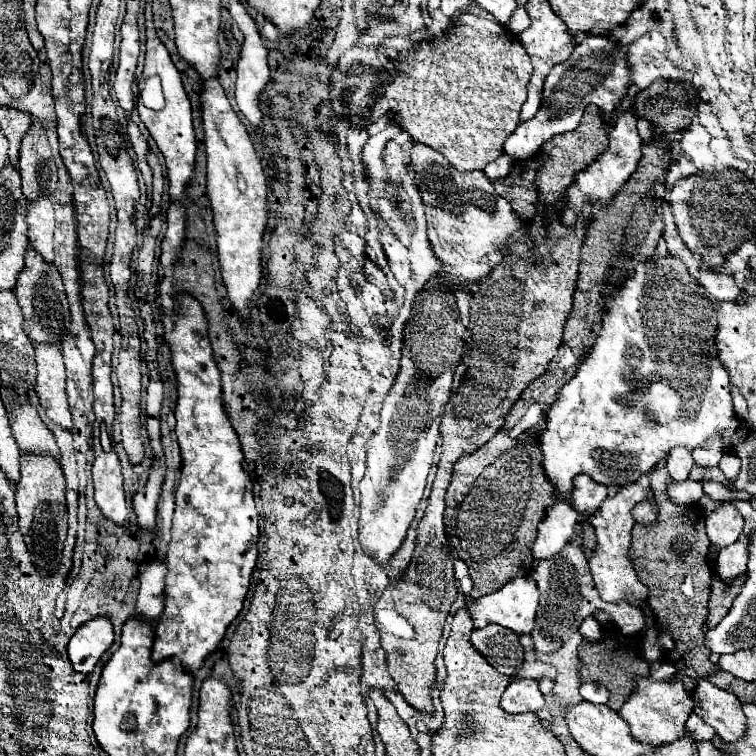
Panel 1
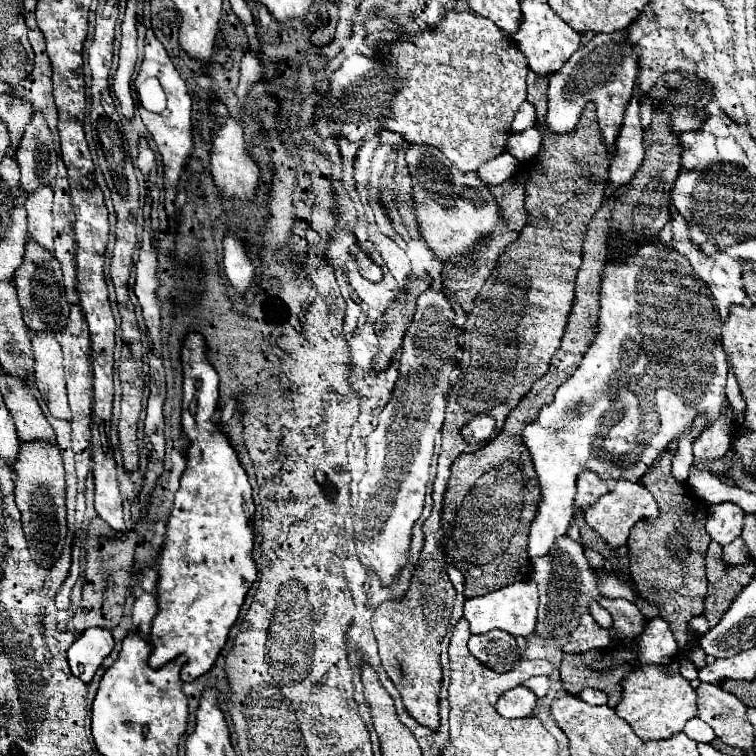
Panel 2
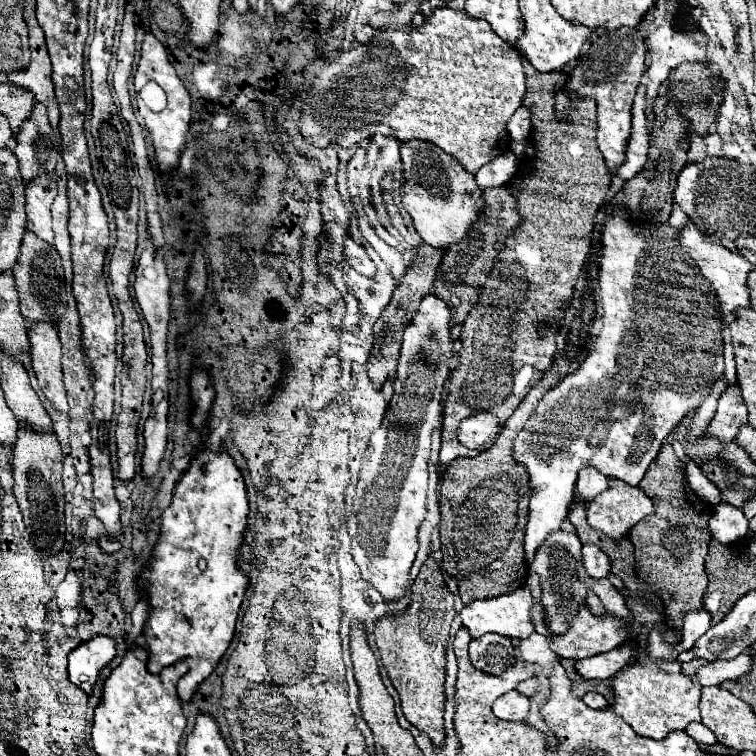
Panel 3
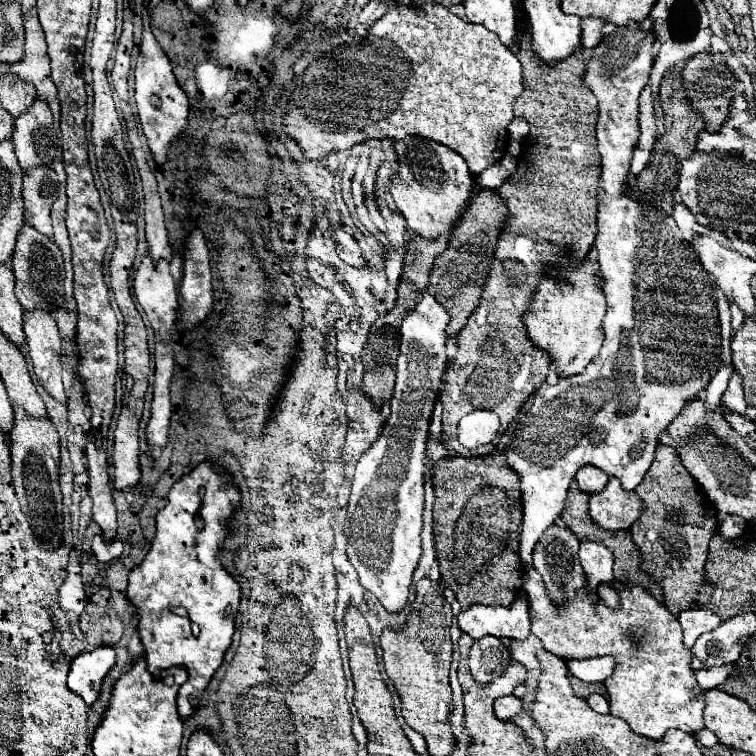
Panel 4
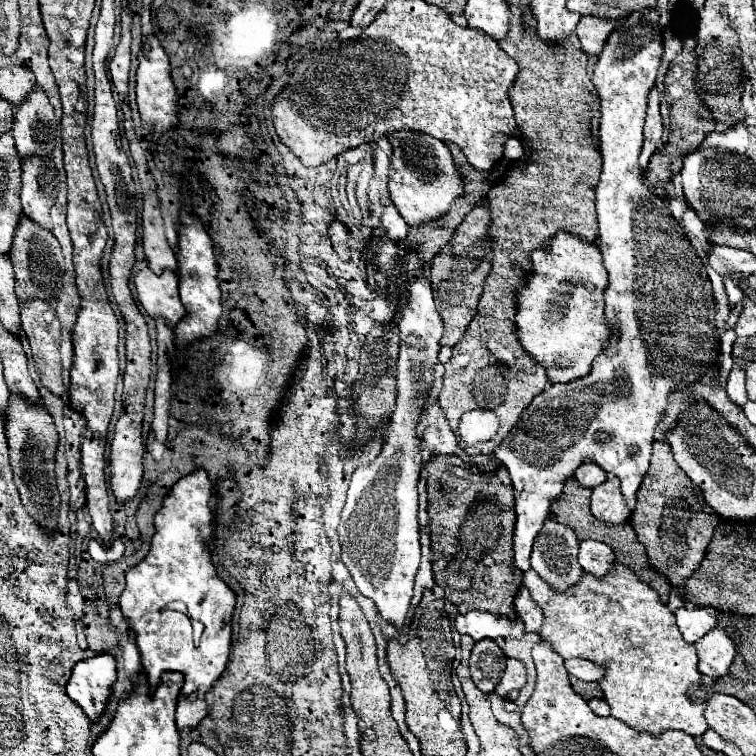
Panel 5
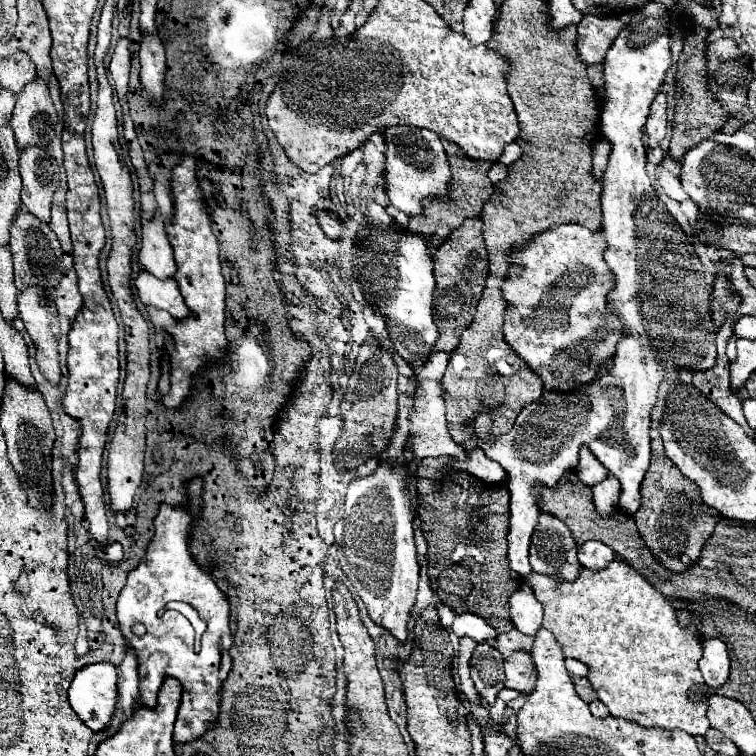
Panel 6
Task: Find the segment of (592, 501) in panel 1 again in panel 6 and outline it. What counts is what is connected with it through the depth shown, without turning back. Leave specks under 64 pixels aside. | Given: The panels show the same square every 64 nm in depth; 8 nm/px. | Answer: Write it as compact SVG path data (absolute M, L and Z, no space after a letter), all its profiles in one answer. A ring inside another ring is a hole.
M586 446L580 448L580 462L576 472L586 486L594 486L608 476L608 470L602 466L602 462L596 456L592 456L592 452Z

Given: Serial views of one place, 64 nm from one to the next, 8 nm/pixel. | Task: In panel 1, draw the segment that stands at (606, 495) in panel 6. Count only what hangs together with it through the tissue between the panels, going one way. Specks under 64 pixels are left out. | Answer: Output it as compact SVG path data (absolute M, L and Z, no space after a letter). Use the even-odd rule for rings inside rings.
M638 482L636 484L626 484L626 486L618 486L618 492L614 496L608 496L602 506L588 516L588 522L590 526L594 528L596 532L596 538L598 538L598 548L594 550L592 558L590 558L590 568L592 568L592 574L594 574L594 582L596 582L596 588L600 592L600 596L608 602L620 602L620 600L626 600L630 604L636 604L636 606L642 606L646 602L646 596L648 596L648 588L644 584L640 584L640 580L636 580L636 572L634 572L634 566L628 558L628 544L632 540L632 526L634 526L634 518L632 518L632 510L636 504L640 502L650 502L656 510L656 504L654 504L654 496L650 494L648 488L640 486Z

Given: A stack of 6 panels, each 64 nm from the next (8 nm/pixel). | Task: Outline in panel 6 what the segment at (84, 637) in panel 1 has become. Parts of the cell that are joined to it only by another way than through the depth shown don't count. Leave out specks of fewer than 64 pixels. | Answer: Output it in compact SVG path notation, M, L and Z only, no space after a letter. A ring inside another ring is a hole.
M102 662L78 670L68 690L68 698L78 718L92 732L106 730L114 716L118 698L116 668L110 662Z

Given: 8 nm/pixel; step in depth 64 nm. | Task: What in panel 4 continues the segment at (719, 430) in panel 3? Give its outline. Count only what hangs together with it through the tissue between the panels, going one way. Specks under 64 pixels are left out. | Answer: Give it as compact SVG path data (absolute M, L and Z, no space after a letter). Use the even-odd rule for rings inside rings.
M738 372L732 374L728 388L722 396L722 406L744 414L746 412L746 400L744 400L744 392L742 392L742 376L738 376Z

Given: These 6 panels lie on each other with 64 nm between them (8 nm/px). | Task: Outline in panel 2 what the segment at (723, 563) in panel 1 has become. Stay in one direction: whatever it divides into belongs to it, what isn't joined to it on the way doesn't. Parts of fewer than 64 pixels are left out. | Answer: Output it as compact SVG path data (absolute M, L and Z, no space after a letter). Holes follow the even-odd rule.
M742 538L724 546L724 562L736 566L736 564L744 564L748 558L750 558L750 554L748 554L748 548L746 548Z

